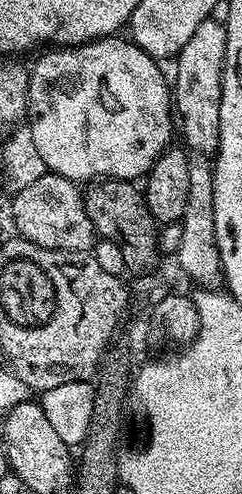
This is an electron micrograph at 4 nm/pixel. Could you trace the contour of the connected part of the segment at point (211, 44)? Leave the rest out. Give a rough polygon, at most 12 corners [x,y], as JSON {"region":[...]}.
{"region":[[198,25],[175,56],[178,129],[218,149],[226,29]]}

